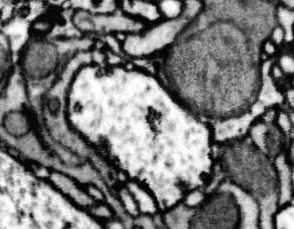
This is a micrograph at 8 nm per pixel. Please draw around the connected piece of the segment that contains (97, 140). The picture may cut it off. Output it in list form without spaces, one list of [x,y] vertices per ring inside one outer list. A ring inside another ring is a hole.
[[[83,66],[73,78],[69,90],[69,106],[67,116],[71,126],[91,144],[95,150],[109,160],[113,166],[121,168],[129,180],[145,186],[161,212],[173,208],[183,200],[185,190],[179,188],[179,180],[187,182],[187,192],[195,188],[203,188],[207,184],[207,176],[213,170],[211,158],[211,128],[199,122],[175,96],[161,84],[154,75],[143,70],[125,70],[123,66]]]

